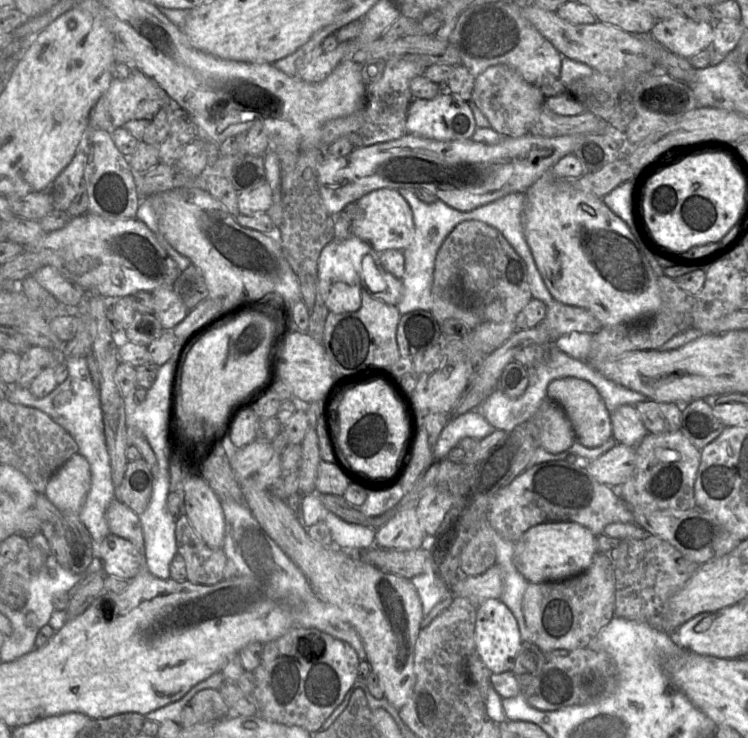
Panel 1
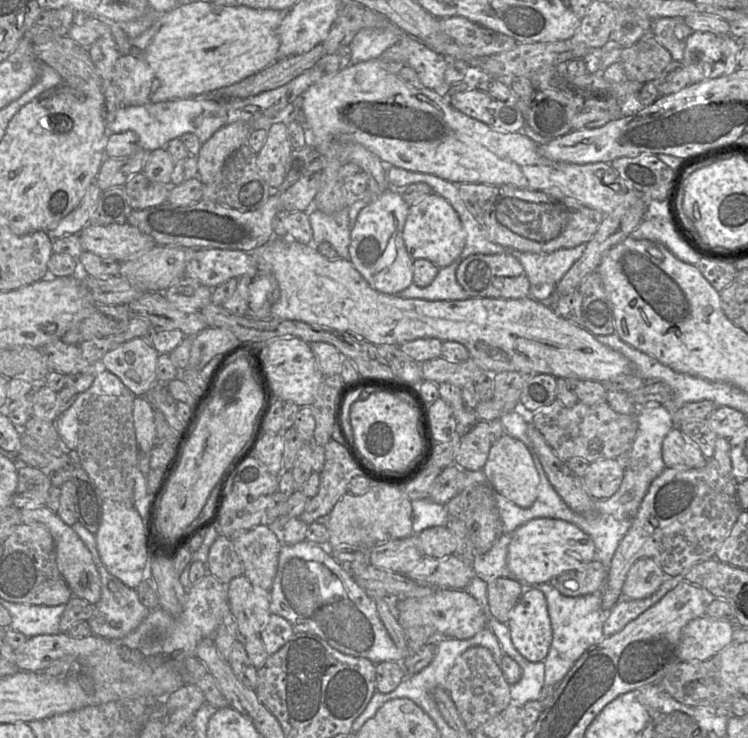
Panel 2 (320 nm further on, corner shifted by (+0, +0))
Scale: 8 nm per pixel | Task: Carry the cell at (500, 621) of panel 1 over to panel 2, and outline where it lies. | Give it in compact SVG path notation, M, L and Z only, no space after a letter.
M525 588L510 613L507 625L513 645L531 662L544 661L548 655L553 632L547 600L537 588Z

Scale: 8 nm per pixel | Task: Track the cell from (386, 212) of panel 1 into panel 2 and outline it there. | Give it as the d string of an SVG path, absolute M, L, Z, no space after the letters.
M431 193L410 206L403 228L403 240L409 255L415 259L427 259L443 268L460 256L465 246L466 232L459 215L443 197Z

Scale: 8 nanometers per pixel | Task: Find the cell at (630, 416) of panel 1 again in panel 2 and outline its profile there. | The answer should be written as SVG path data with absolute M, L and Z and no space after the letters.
M674 427L664 438L662 457L666 467L679 470L703 468L707 458L678 427Z

